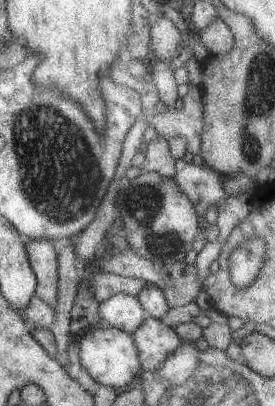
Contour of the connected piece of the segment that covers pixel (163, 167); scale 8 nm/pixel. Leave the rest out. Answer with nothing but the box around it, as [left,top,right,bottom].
[139,136,175,178]

